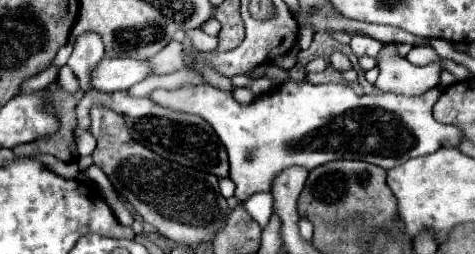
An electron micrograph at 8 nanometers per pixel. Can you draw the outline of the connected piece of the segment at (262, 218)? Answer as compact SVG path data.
M258 192L250 196L244 202L244 208L248 213L254 213L254 218L262 228L266 228L270 216L272 216L272 196L270 192Z

